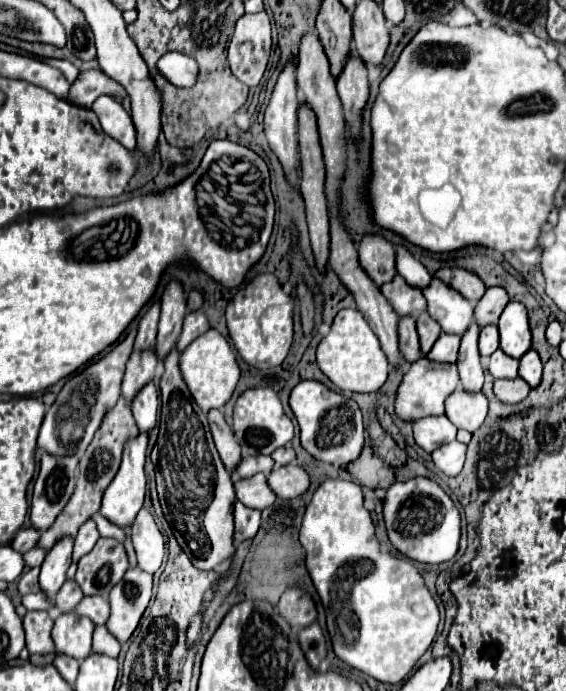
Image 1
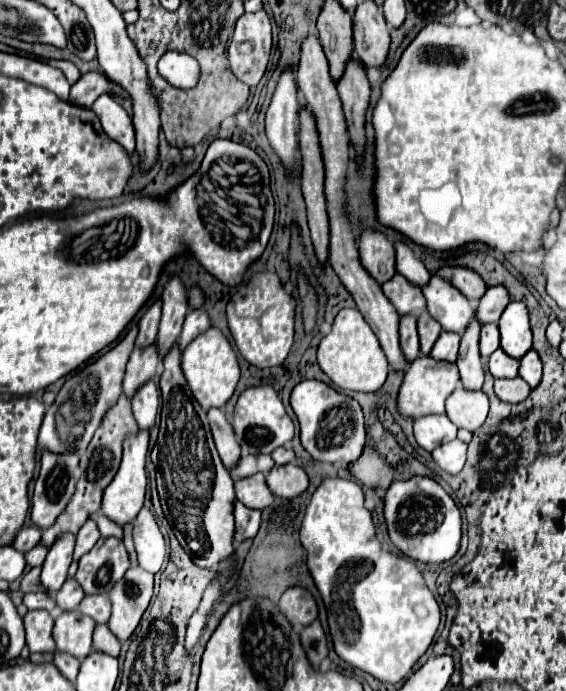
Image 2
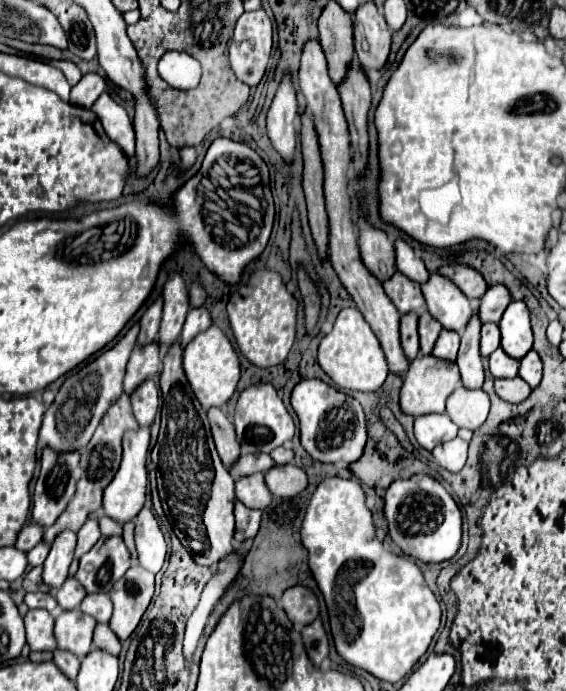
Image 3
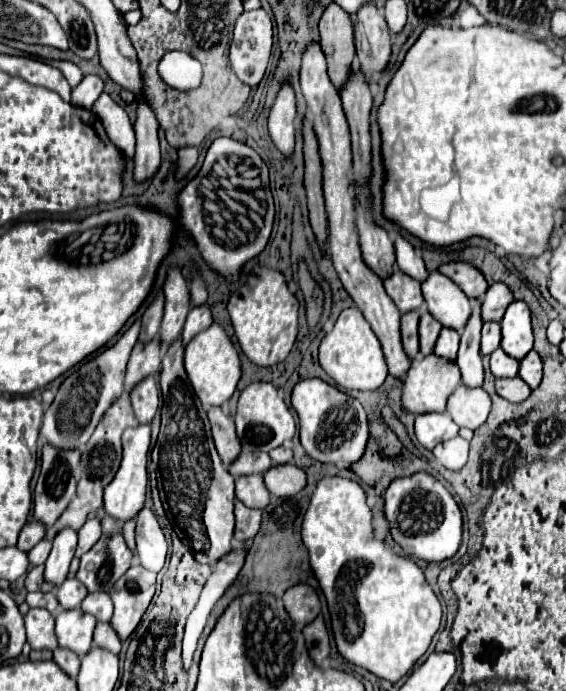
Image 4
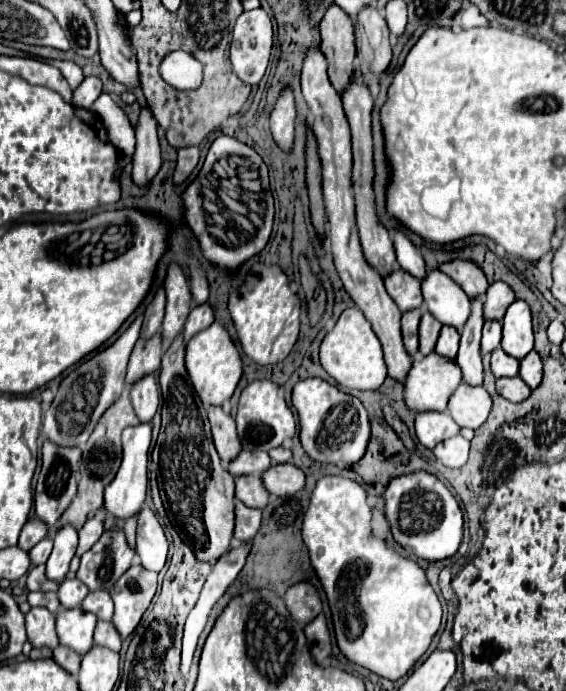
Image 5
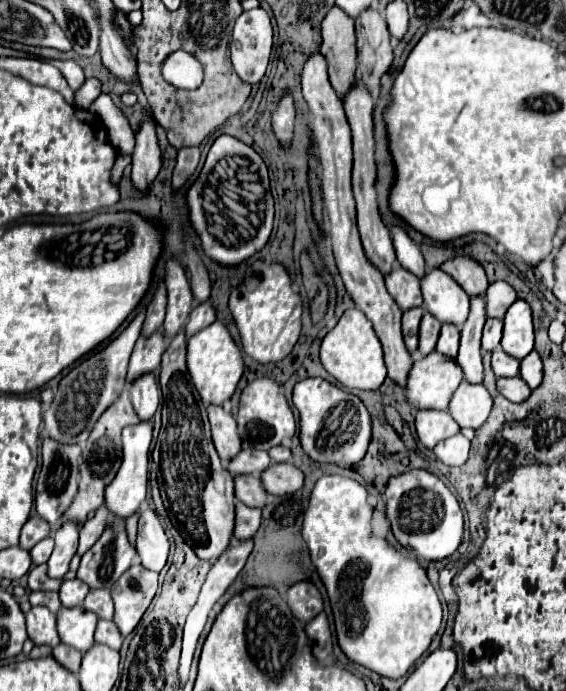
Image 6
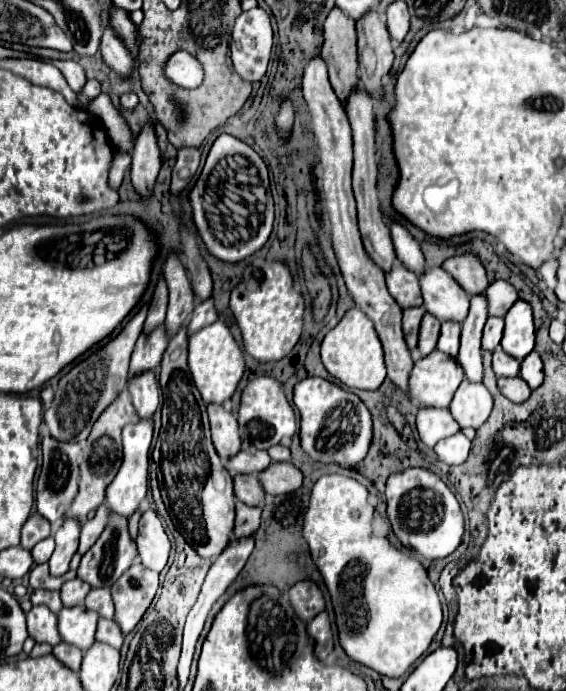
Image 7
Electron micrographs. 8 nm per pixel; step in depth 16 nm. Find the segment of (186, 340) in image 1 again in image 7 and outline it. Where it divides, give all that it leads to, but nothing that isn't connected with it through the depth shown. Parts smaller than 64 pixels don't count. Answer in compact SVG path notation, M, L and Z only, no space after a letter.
M214 298L198 302L198 306L194 308L192 318L188 322L188 334L194 334L200 328L204 328L204 326L208 326L216 320L218 320L218 310L216 310L216 304L214 304Z

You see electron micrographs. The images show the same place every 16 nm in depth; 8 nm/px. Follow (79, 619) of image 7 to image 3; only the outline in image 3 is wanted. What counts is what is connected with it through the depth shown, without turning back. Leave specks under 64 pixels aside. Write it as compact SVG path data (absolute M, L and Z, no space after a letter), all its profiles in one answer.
M78 608L72 612L60 612L56 616L56 640L58 648L74 652L78 658L84 658L92 650L92 632L94 632L96 620L92 616L84 616Z

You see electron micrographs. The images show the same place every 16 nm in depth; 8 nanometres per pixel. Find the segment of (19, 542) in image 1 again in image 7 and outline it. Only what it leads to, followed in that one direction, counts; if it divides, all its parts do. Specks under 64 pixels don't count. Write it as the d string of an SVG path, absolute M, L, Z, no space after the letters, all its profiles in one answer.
M38 512L30 514L26 524L22 526L22 546L26 550L32 550L40 540L48 538L52 534L52 526L48 520L44 520L44 516L40 516Z

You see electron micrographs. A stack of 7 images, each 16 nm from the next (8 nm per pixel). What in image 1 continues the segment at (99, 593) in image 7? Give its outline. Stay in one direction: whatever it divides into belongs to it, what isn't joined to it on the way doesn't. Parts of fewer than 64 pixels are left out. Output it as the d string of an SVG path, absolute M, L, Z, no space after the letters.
M84 596L76 606L76 612L94 620L94 624L106 624L110 616L110 604L106 596Z

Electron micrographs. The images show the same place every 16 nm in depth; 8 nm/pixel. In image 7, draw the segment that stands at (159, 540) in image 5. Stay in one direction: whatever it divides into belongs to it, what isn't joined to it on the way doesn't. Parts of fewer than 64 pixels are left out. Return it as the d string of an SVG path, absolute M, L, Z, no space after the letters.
M146 510L142 514L136 544L138 544L138 554L142 564L146 568L162 572L170 556L170 540L160 522L160 516L154 510Z

